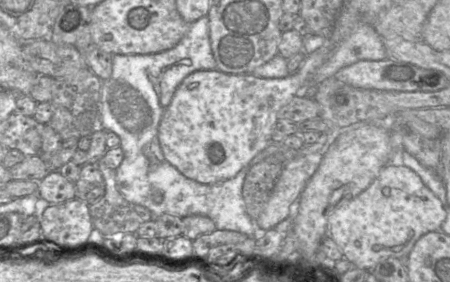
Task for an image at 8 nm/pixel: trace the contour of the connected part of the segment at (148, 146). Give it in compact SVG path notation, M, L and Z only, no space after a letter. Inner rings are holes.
M204 16L190 24L185 36L169 50L151 54L113 55L111 76L102 82L100 123L103 130L112 131L120 138L124 158L115 170L116 185L127 201L149 209L154 217L163 214L180 218L190 215L207 216L215 223L217 230L237 231L256 240L262 236L261 229L248 215L242 195L248 171L265 158L282 152L286 162L297 155L308 155L311 176L324 155L329 136L321 133L314 144L305 145L301 149L291 149L282 142L272 142L235 176L212 184L202 184L187 178L171 165L165 159L158 140L159 124L175 90L186 76L199 70L217 70L209 30L209 19Z

